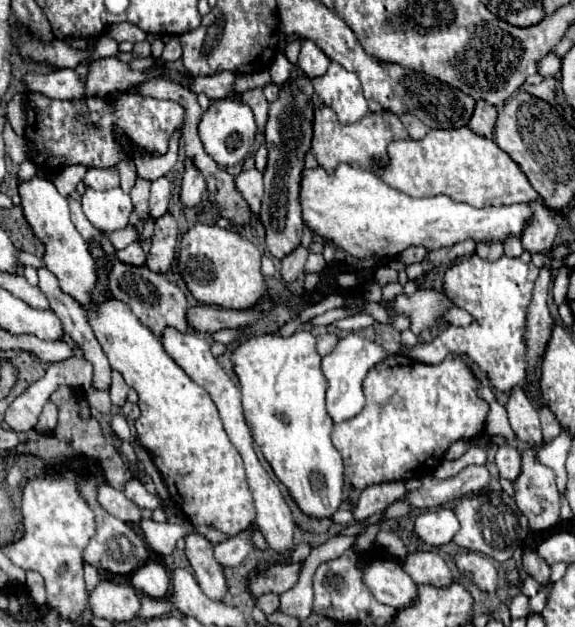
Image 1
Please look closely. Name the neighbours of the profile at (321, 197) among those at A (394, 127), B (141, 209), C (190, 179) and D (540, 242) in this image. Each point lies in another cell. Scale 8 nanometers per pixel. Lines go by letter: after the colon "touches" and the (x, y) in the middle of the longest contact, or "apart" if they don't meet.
A: touches (339, 164)
B: apart
C: apart
D: touches (529, 218)

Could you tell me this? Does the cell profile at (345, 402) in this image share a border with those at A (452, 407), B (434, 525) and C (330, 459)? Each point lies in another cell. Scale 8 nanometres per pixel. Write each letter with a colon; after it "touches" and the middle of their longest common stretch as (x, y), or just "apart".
A: touches (363, 393)
B: apart
C: touches (325, 391)

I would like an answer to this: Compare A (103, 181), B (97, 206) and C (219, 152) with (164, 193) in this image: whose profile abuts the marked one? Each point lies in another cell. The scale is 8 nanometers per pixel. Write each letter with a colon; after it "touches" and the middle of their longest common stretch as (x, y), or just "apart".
A: apart
B: apart
C: apart

